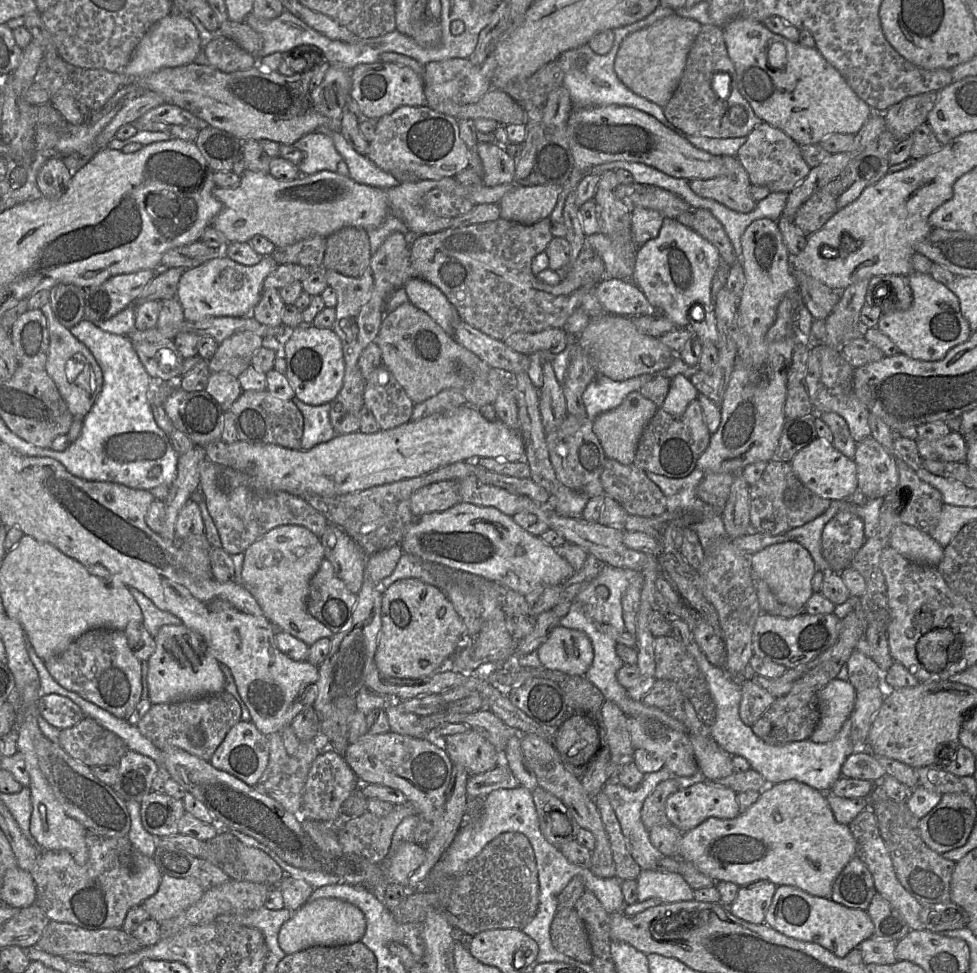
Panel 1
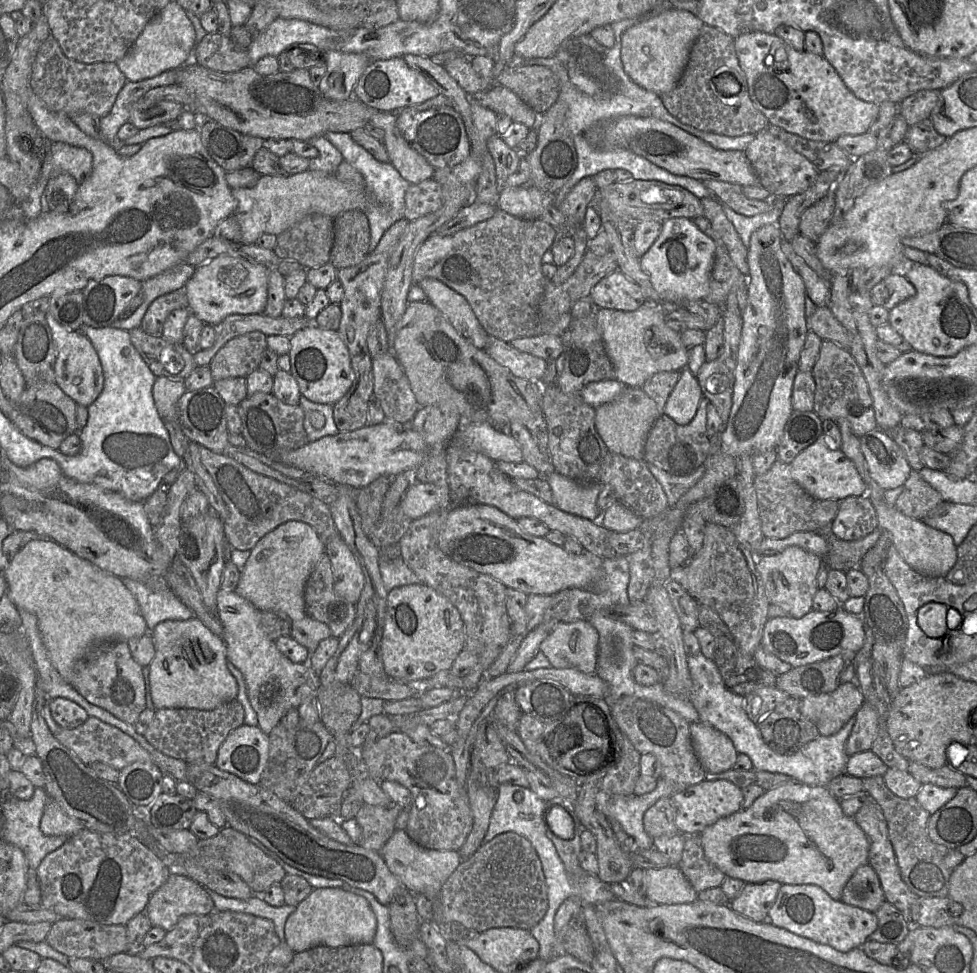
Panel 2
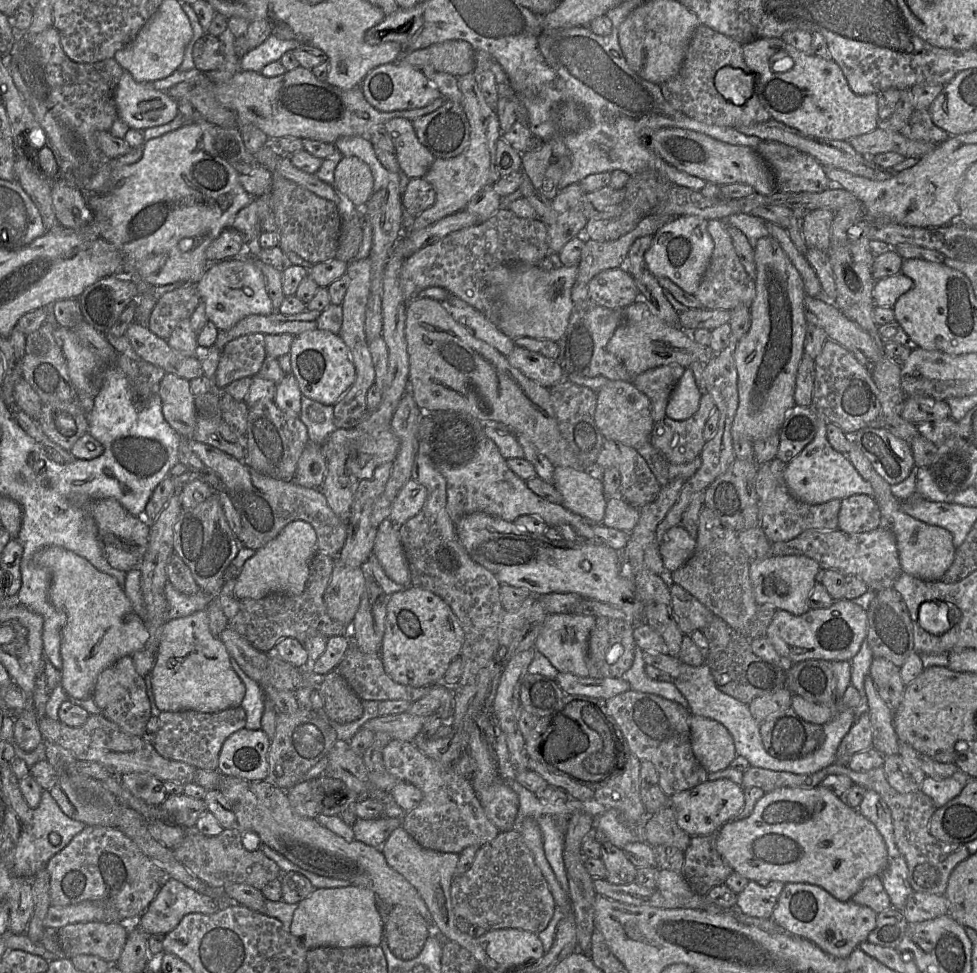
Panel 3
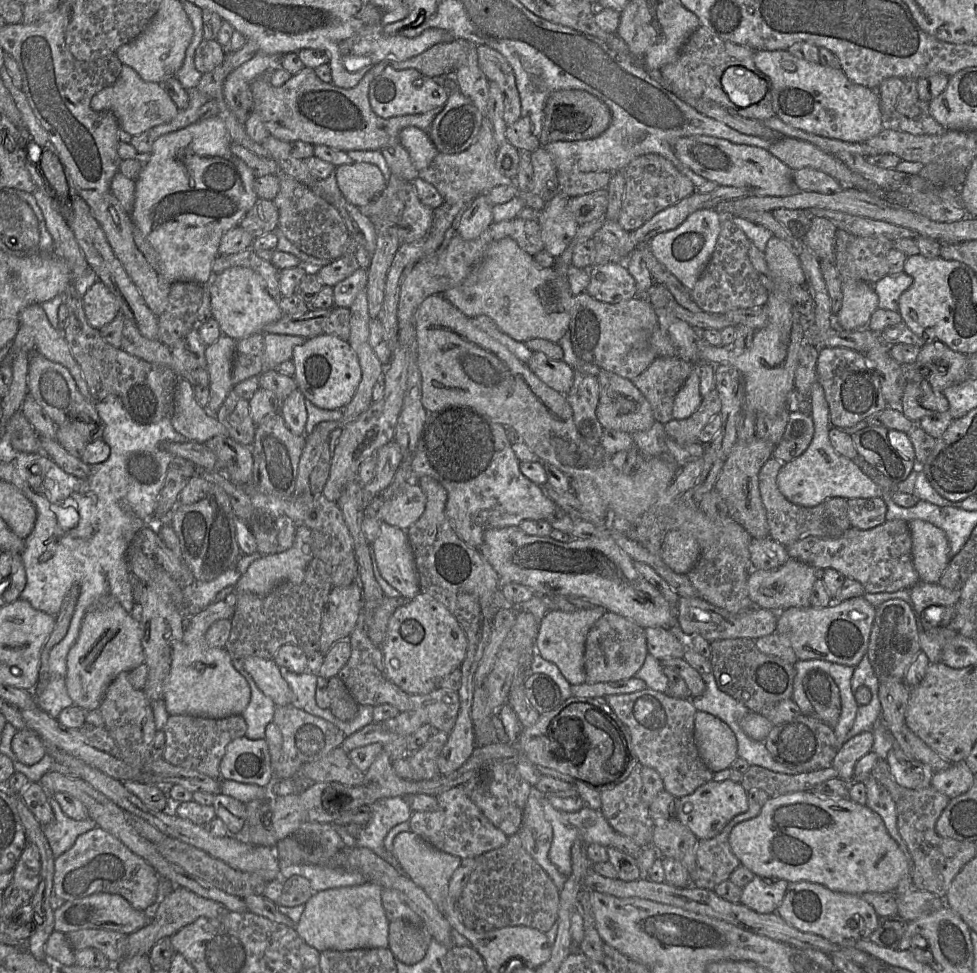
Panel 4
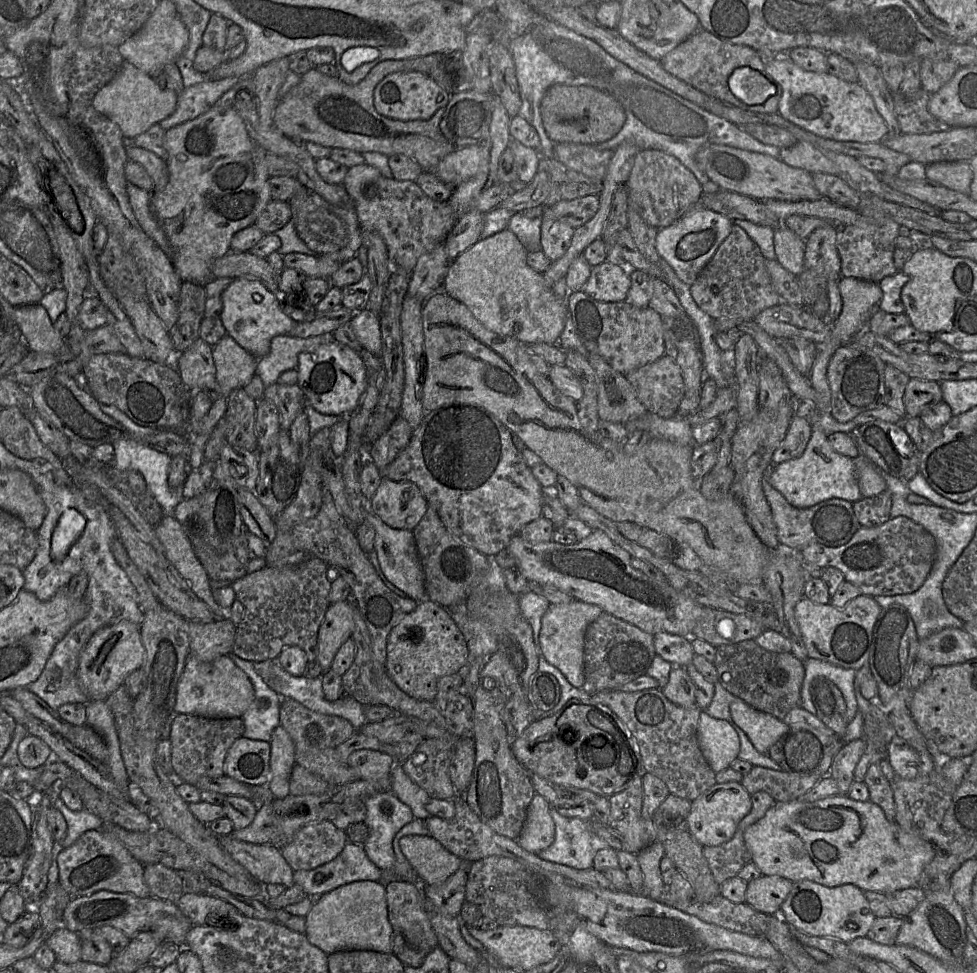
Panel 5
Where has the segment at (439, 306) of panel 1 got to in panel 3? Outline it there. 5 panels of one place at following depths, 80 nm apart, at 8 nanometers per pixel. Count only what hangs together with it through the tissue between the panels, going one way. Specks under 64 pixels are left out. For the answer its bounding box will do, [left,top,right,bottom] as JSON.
[441,295,515,356]

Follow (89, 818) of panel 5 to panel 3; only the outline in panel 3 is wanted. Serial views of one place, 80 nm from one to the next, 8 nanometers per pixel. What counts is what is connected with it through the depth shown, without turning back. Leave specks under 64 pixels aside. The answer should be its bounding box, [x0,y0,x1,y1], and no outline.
[2,790,87,878]

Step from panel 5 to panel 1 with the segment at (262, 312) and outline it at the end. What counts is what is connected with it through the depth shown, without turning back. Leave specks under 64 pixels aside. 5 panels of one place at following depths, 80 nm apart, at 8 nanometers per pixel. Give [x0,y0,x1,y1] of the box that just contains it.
[177,254,278,322]

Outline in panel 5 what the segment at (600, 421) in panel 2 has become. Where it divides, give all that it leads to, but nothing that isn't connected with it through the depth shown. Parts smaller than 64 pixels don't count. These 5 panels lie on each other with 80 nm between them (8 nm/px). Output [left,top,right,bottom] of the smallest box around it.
[586,352,647,424]

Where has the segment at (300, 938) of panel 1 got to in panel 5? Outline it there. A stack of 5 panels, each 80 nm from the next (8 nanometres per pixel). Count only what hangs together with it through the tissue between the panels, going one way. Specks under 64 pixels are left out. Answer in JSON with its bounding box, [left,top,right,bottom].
[305,881,394,955]

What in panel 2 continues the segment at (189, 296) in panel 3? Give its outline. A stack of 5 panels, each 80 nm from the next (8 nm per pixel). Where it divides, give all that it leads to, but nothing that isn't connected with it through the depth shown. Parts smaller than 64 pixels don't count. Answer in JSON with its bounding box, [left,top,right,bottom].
[140,288,189,336]

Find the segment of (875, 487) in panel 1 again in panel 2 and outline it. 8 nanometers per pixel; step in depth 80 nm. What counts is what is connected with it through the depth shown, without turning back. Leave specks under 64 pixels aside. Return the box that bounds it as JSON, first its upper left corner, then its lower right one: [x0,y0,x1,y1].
[859,429,912,489]

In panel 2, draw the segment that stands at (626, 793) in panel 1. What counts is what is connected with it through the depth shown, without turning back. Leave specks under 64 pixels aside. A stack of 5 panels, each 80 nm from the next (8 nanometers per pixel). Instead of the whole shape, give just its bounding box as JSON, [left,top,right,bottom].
[595,778,682,852]

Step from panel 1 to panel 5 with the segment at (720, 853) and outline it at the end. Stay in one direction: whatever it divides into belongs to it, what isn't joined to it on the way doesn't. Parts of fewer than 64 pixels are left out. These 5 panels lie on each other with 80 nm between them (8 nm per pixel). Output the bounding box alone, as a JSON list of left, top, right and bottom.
[744,794,935,893]

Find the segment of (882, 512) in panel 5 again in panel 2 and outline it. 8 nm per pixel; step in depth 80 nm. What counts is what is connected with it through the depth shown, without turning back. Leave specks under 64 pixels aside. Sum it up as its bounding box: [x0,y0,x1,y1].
[830,496,877,541]

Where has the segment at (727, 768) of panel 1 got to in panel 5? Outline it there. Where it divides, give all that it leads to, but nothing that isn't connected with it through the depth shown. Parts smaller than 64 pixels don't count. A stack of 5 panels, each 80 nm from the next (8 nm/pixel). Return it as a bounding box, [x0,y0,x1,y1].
[697,711,740,773]

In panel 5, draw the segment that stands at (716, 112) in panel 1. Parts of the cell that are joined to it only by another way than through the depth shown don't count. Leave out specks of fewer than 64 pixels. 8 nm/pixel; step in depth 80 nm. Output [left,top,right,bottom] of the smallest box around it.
[661,28,781,113]

